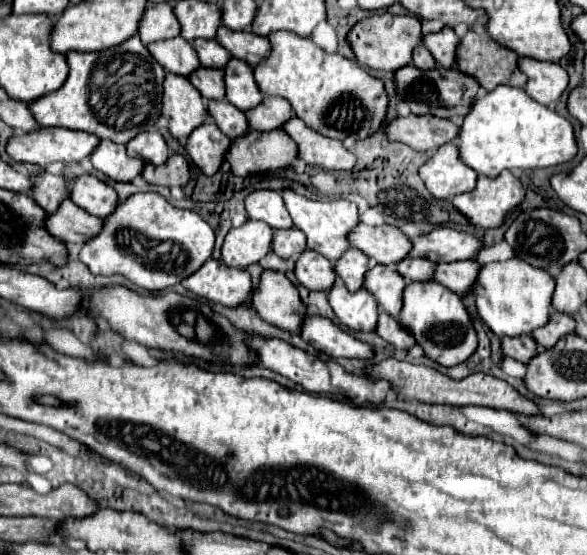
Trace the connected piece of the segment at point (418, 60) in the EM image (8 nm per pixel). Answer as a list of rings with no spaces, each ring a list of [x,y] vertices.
[[[419,45],[419,49],[413,51],[413,65],[419,69],[433,69],[433,67],[437,67],[437,61],[423,45]]]

